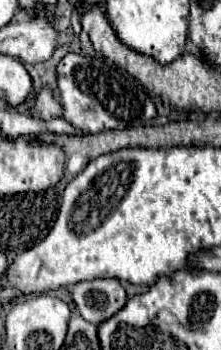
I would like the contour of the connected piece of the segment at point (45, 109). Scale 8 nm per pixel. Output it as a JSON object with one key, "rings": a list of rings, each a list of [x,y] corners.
{"rings":[[[49,86],[41,88],[41,92],[35,96],[35,106],[29,112],[31,118],[37,120],[51,120],[51,118],[63,118],[63,106],[59,98],[53,94]]]}

